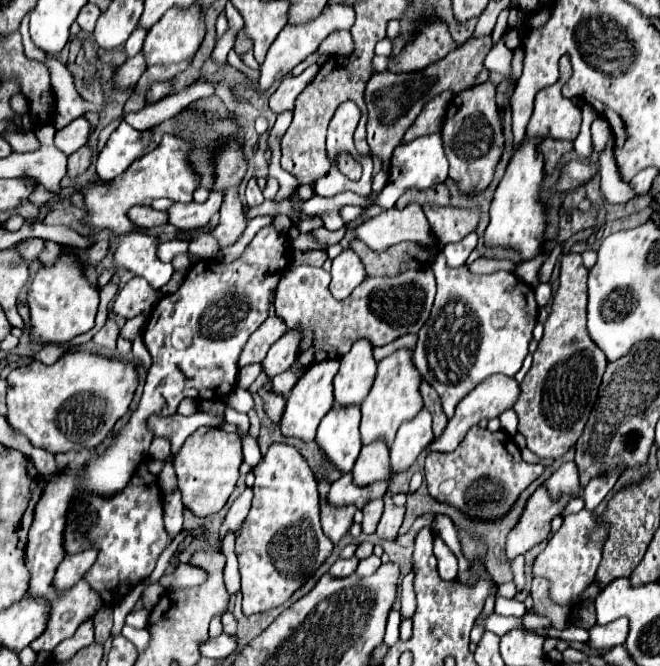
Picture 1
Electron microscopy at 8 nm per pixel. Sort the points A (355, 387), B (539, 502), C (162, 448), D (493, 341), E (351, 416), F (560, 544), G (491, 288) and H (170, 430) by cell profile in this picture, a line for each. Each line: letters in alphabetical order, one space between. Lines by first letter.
A
B
C
D G
E
F
H

